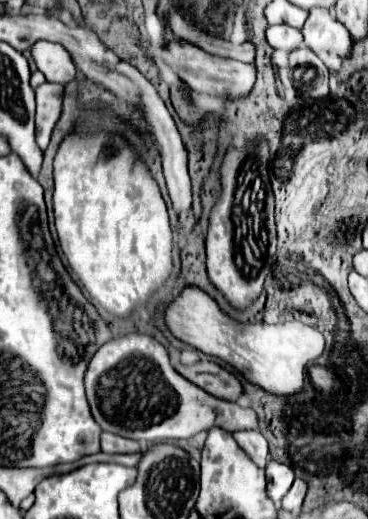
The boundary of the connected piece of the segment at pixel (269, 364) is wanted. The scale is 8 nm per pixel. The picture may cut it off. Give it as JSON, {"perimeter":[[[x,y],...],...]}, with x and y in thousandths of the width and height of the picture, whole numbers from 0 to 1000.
{"perimeter":[[[503,551],[492,566],[448,593],[448,628],[492,659],[546,674],[563,686],[617,697],[655,717],[671,736],[747,763],[802,763],[823,755],[829,705],[845,694],[861,694],[883,671],[878,644],[861,632],[807,617],[769,624],[644,620],[535,551]]]}

